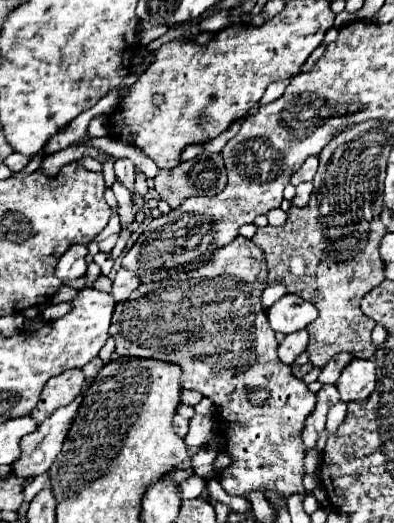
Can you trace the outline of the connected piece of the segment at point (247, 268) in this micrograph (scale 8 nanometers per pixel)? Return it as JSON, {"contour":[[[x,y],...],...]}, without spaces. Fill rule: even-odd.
{"contour":[[[235,238],[225,248],[219,248],[213,258],[191,272],[171,276],[167,280],[141,284],[129,300],[117,302],[109,336],[115,338],[117,356],[133,358],[153,358],[181,366],[181,388],[197,390],[211,398],[219,410],[219,420],[225,426],[227,448],[233,464],[223,470],[221,486],[231,496],[247,496],[253,490],[269,492],[269,488],[291,496],[295,492],[305,492],[301,480],[305,446],[301,440],[303,424],[315,408],[315,394],[307,388],[301,378],[291,374],[291,368],[281,364],[277,358],[275,332],[267,322],[267,312],[261,306],[261,294],[265,290],[267,266],[261,248],[257,248],[249,238]],[[267,388],[271,398],[263,406],[253,406],[247,400],[249,390]]]}

